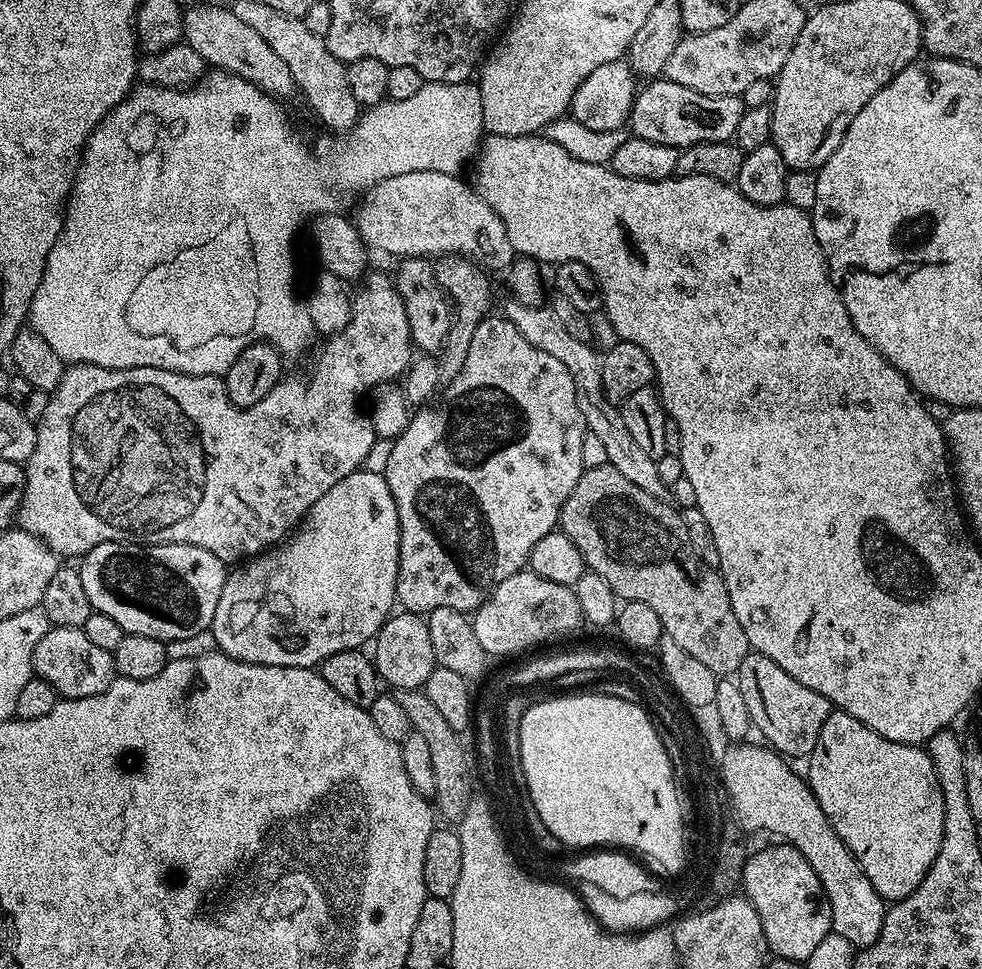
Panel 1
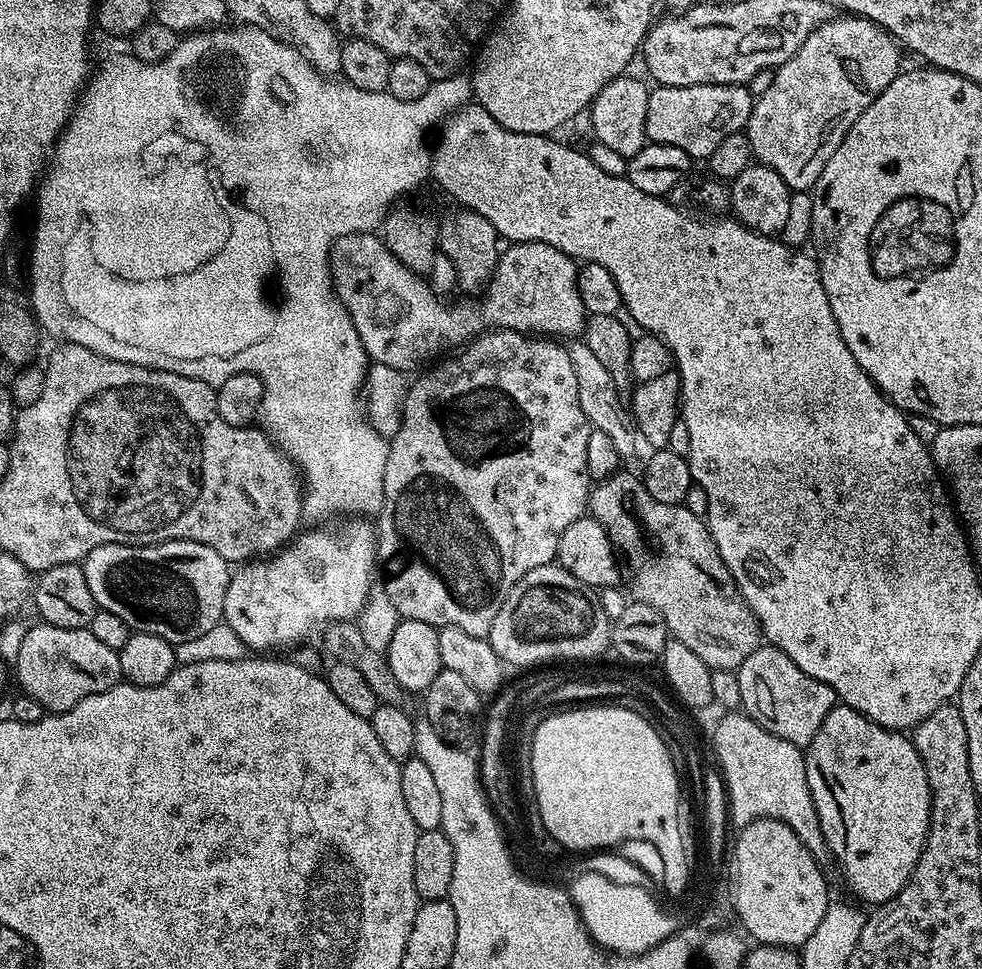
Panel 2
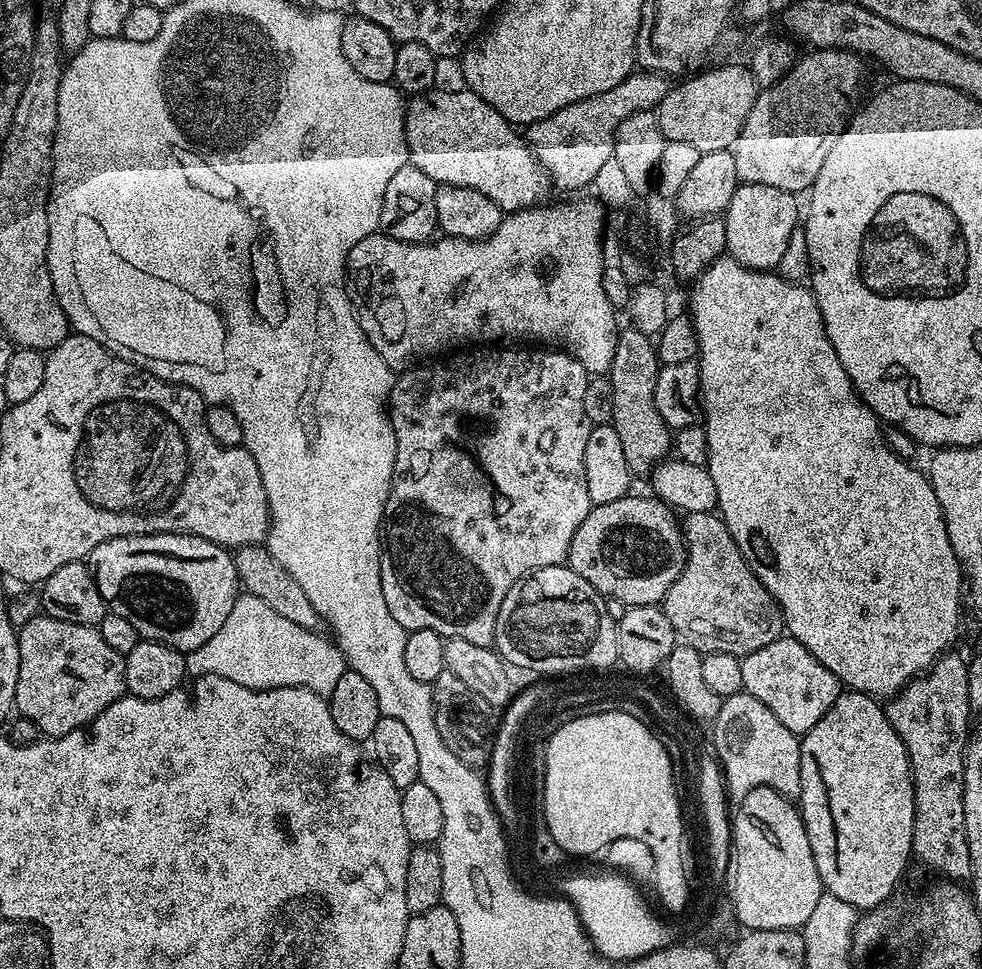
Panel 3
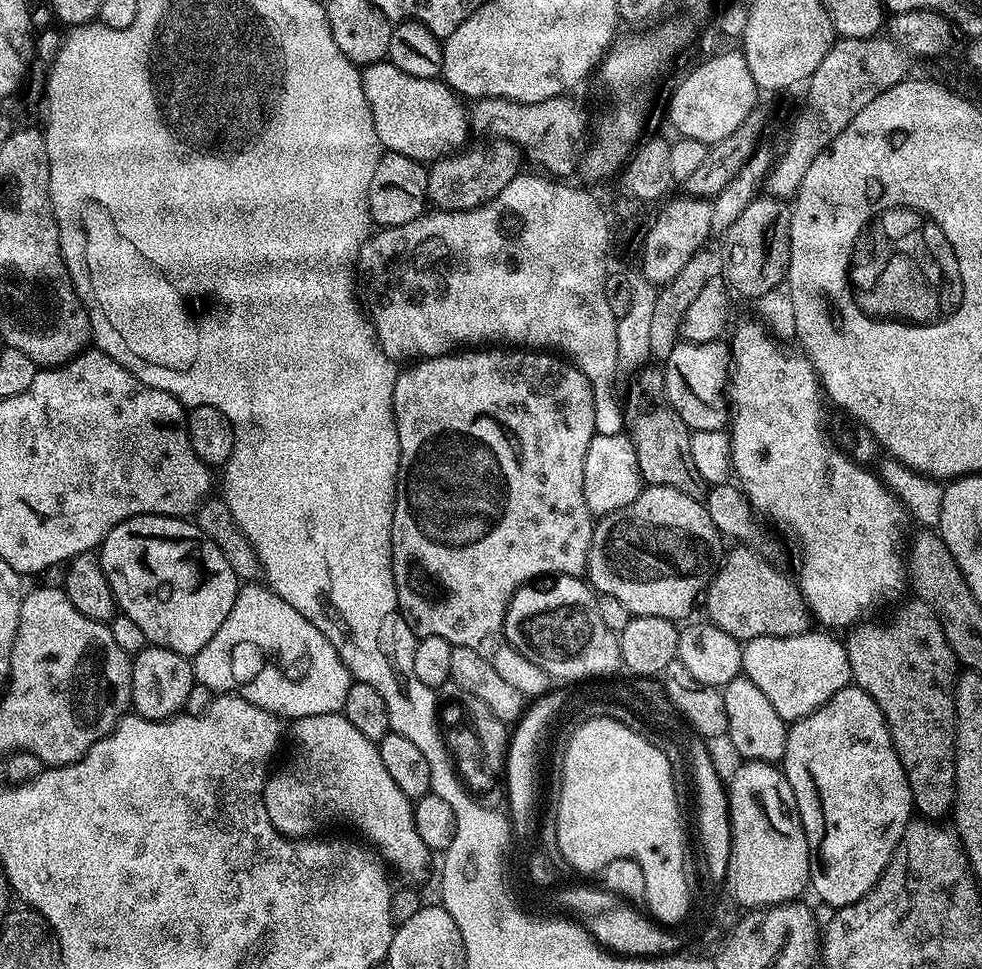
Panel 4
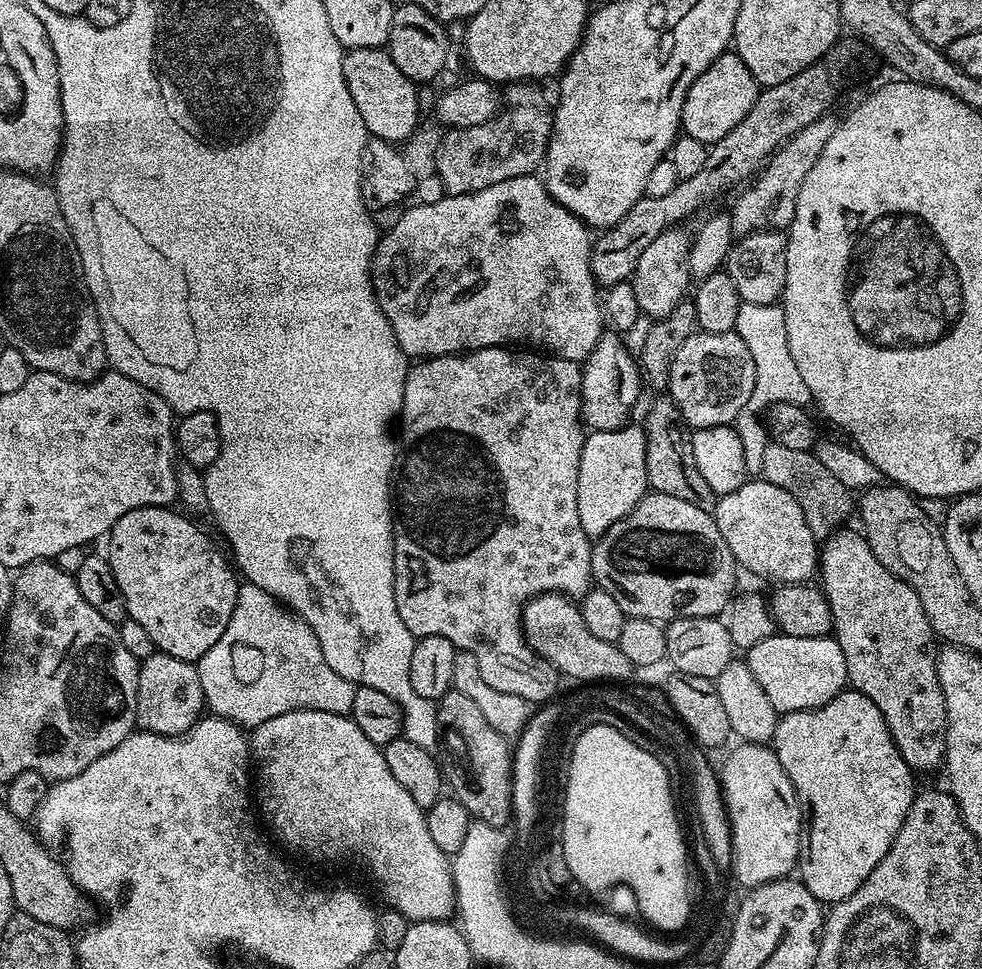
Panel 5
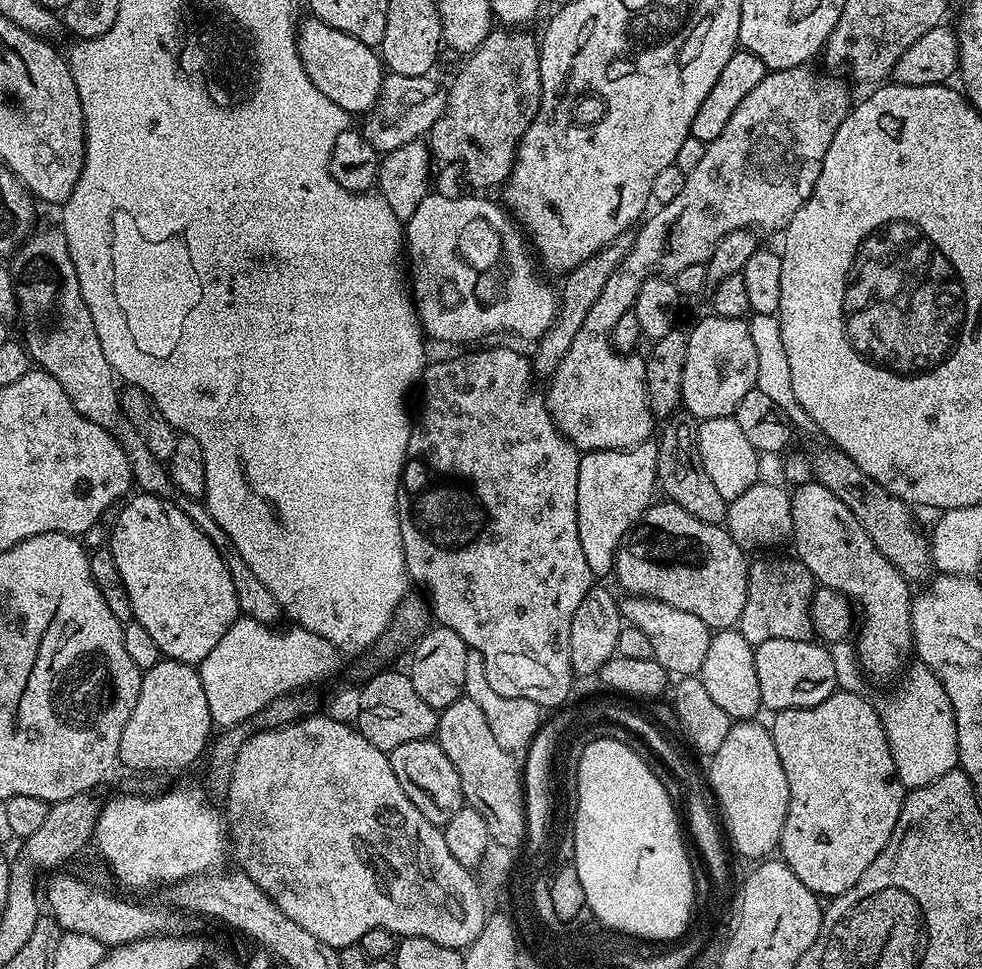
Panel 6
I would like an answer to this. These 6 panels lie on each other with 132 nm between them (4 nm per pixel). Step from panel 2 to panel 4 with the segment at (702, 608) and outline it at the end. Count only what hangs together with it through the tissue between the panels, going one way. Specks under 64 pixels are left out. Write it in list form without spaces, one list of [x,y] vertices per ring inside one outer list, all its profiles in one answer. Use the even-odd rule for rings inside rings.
[[[732,548],[729,552],[727,549],[722,563],[717,567],[715,576],[703,593],[702,608],[703,604],[705,610],[708,611],[708,620],[741,642],[747,642],[754,638],[766,638],[767,636],[774,638],[797,636],[809,631],[810,628],[808,603],[800,592],[799,583],[793,577],[791,580],[790,577],[783,576],[766,557],[759,556],[752,548]]]

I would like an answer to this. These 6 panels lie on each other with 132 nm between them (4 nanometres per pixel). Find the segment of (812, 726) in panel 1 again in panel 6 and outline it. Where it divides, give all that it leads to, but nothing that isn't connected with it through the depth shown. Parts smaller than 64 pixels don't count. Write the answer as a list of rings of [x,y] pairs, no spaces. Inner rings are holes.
[[[773,638],[755,645],[754,670],[758,670],[760,702],[765,709],[772,708],[777,713],[787,708],[818,706],[818,702],[826,702],[837,691],[831,651],[823,643],[811,642],[808,638],[800,641]]]

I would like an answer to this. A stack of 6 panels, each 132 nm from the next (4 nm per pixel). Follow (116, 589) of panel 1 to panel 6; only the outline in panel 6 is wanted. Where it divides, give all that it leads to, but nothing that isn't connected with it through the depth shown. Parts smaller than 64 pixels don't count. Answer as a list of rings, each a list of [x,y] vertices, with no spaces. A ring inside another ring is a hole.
[[[133,495],[121,507],[110,530],[114,566],[118,566],[118,574],[122,574],[126,594],[130,594],[134,619],[146,626],[147,632],[154,637],[154,642],[158,642],[161,657],[183,664],[200,665],[206,654],[210,654],[210,650],[218,646],[222,634],[226,634],[226,630],[230,630],[232,623],[241,615],[234,581],[230,579],[230,570],[222,554],[218,554],[214,542],[210,542],[210,538],[206,538],[206,534],[202,534],[202,530],[194,526],[179,503],[163,500],[161,496]]]

